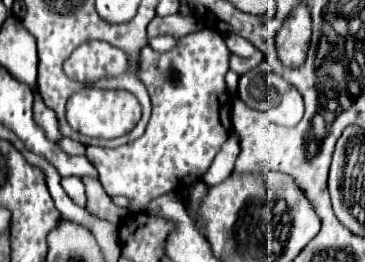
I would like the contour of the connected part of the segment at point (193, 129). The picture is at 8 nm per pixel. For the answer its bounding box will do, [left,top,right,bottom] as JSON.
[86,28,232,212]

